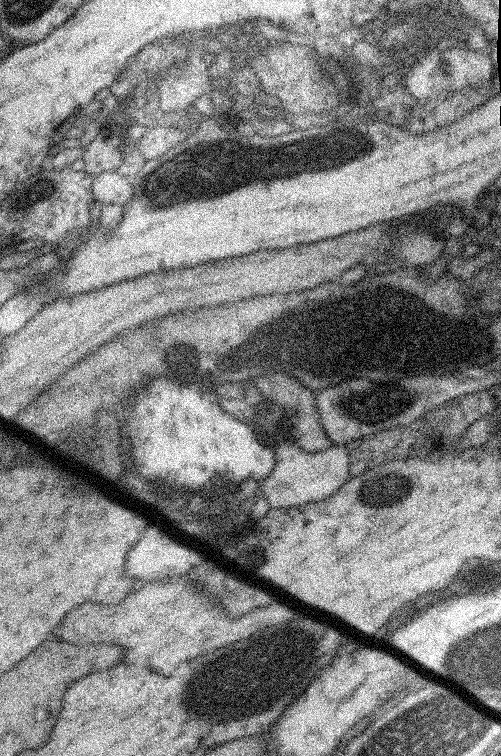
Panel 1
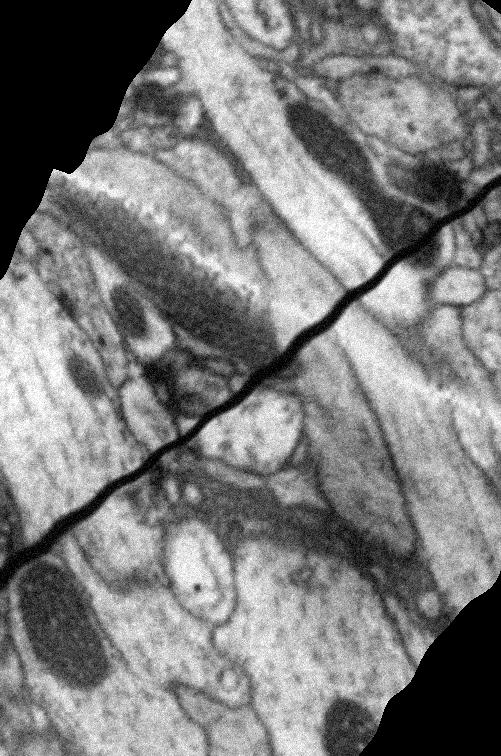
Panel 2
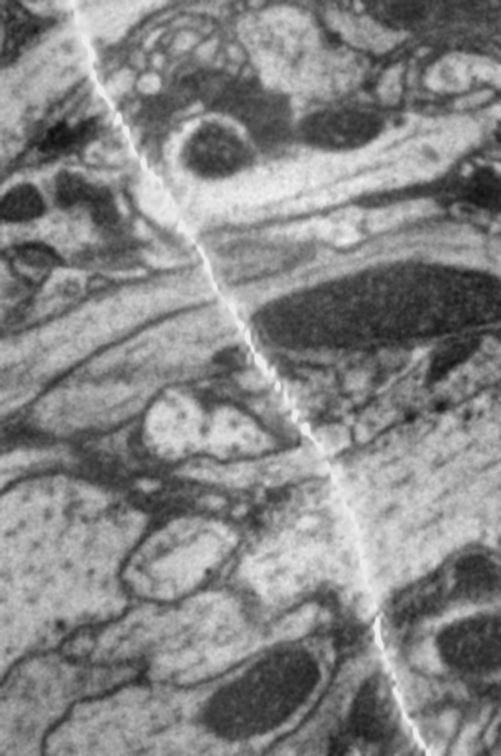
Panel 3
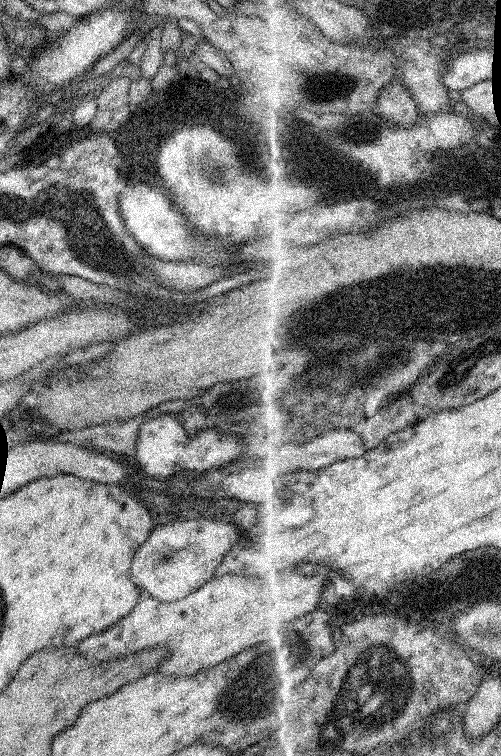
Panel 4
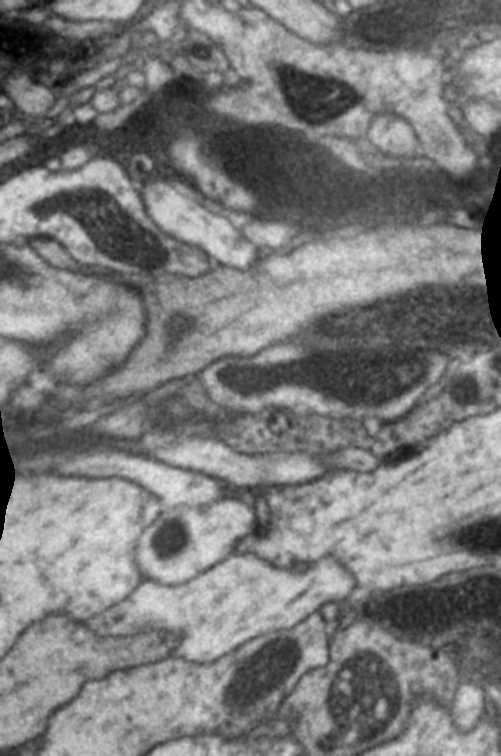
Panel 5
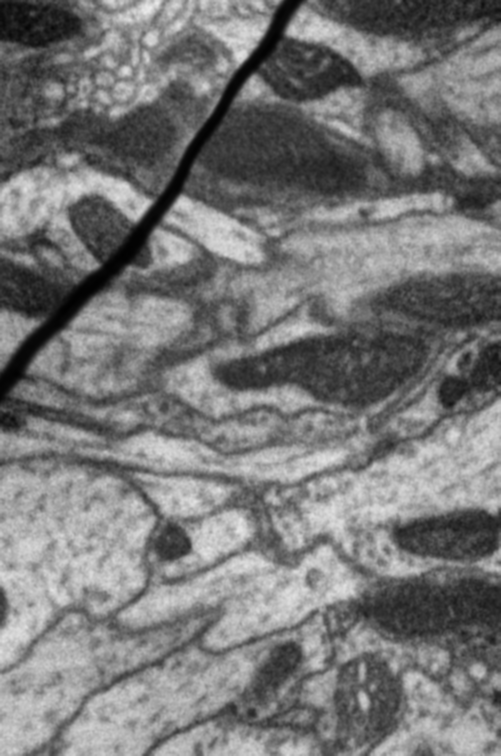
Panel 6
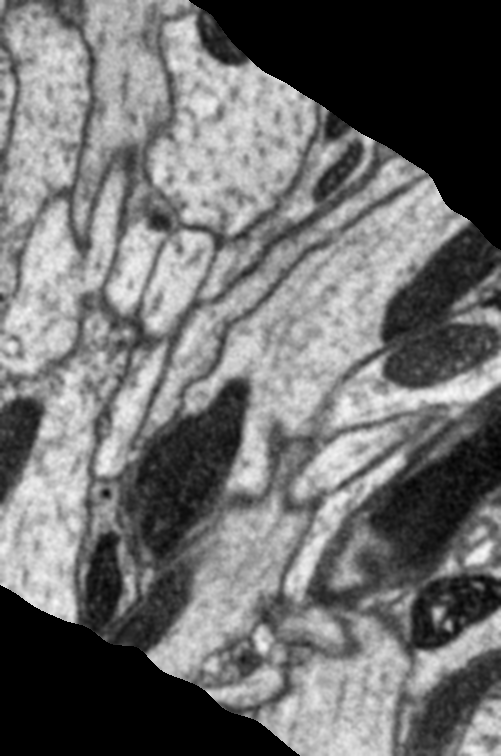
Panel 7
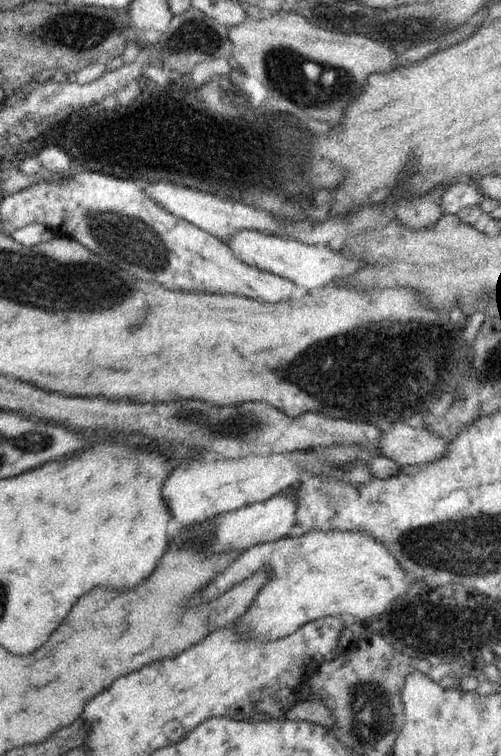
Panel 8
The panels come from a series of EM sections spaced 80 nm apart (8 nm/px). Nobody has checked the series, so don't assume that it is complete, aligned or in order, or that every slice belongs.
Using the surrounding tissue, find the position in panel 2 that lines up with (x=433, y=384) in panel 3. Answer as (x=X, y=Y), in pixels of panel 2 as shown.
(x=73, y=275)

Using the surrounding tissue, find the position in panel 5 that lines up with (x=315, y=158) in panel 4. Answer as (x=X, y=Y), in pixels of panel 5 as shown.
(x=301, y=173)

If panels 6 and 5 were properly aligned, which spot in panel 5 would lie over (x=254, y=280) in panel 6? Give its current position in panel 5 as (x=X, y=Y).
(x=262, y=294)

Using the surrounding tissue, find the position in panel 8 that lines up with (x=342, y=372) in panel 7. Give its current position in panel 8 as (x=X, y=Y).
(x=198, y=301)

